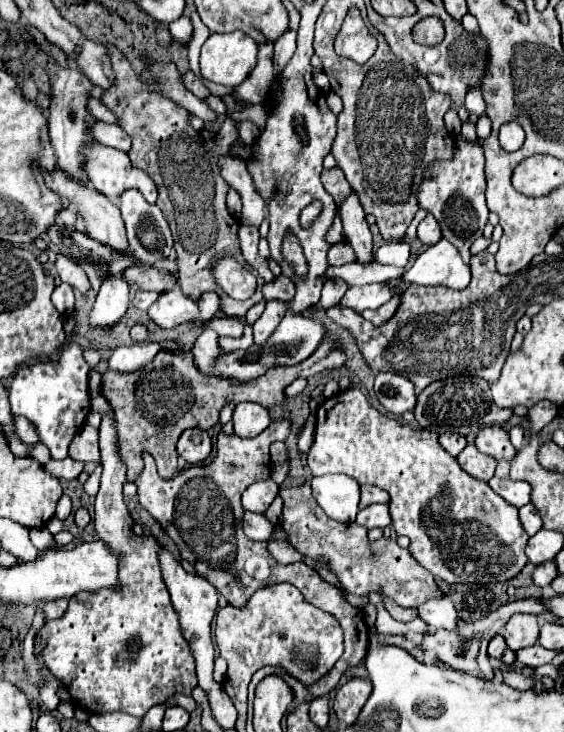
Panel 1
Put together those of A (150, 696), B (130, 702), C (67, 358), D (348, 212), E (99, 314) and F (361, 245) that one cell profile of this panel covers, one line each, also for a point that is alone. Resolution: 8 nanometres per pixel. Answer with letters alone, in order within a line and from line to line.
A B
C
D F
E

